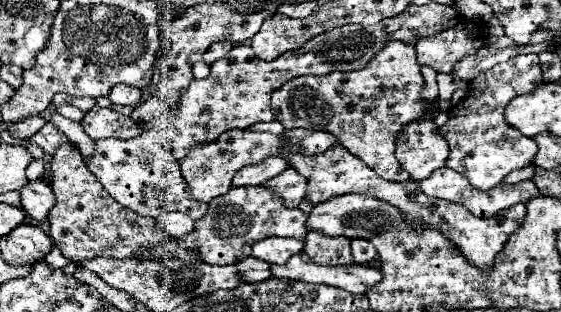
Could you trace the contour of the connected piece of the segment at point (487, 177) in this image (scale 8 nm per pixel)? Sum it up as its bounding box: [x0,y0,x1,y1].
[438,55,542,191]

